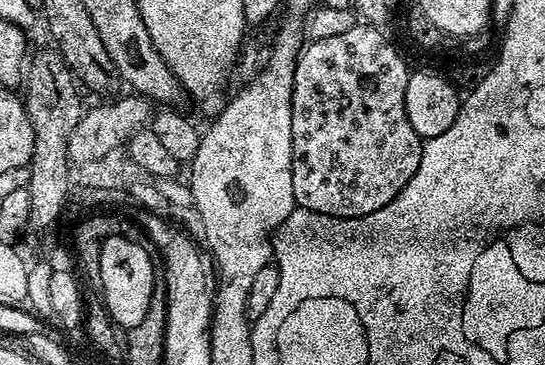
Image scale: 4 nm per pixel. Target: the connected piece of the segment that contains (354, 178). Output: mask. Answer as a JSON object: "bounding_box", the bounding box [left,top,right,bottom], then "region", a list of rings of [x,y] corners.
{"bounding_box":[291,24,423,218],"region":[[[354,24],[339,36],[312,39],[297,57],[291,96],[291,188],[294,203],[311,212],[336,218],[379,212],[419,168],[423,140],[411,128],[405,107],[411,70],[379,30],[376,25]]]}

